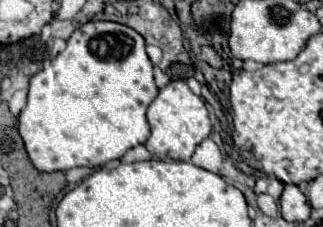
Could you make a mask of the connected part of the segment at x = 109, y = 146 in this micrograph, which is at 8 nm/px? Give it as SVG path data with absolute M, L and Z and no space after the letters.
M86 22L68 38L68 46L30 80L28 104L20 112L20 136L32 164L40 172L70 170L74 166L98 168L122 158L136 144L150 136L146 108L156 98L158 88L152 76L152 62L144 50L144 38L118 22Z

